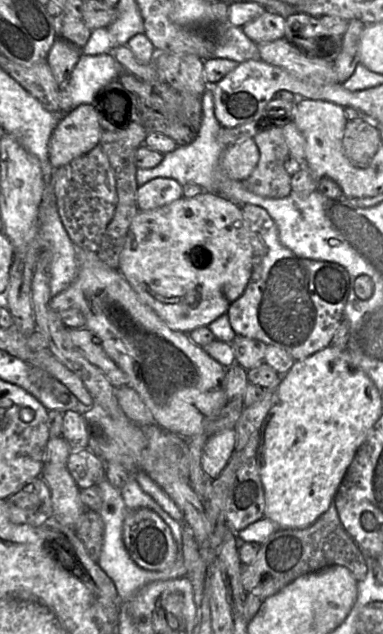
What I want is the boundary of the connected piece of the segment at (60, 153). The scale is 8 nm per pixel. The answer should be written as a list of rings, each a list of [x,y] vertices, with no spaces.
[[[81,104],[64,114],[48,145],[49,161],[58,169],[99,144],[100,124],[93,104]]]

